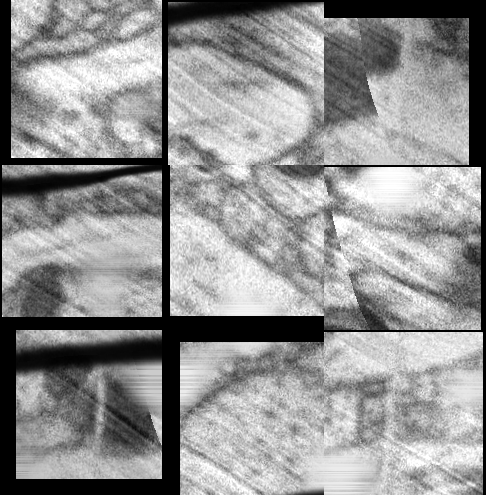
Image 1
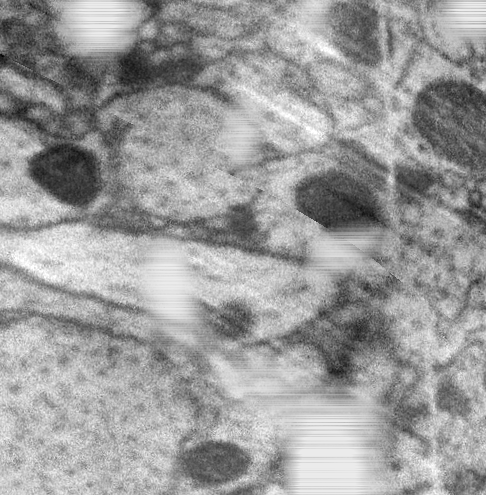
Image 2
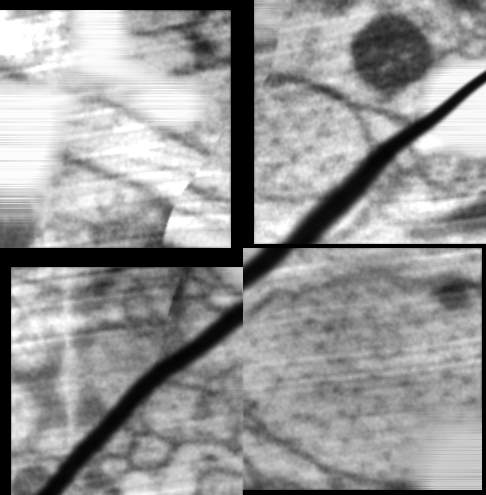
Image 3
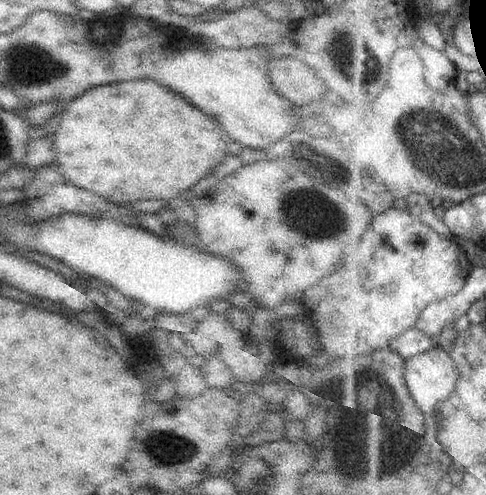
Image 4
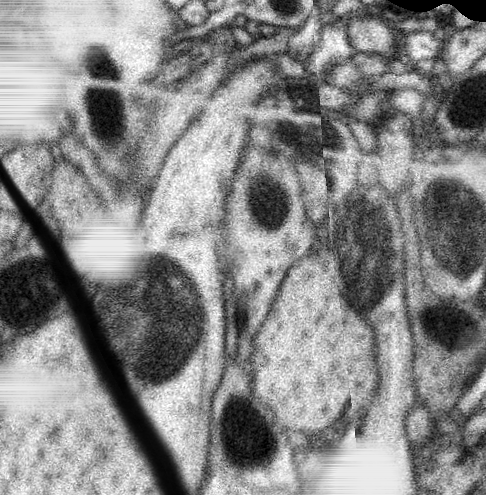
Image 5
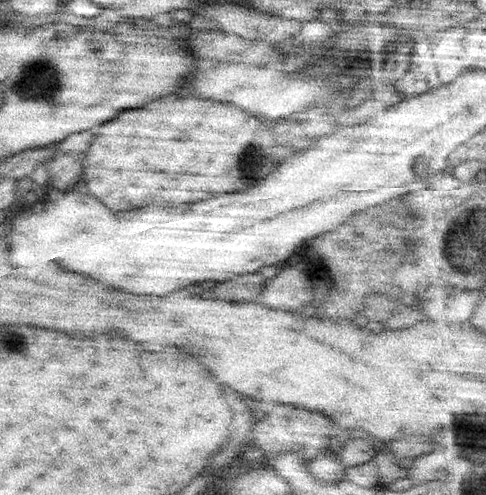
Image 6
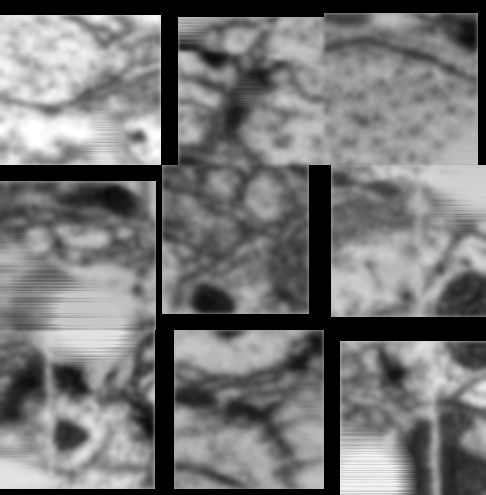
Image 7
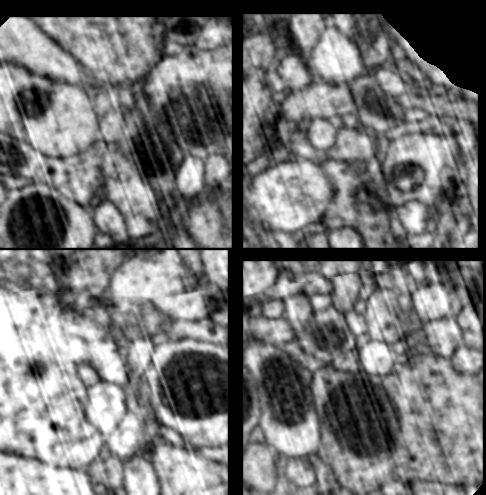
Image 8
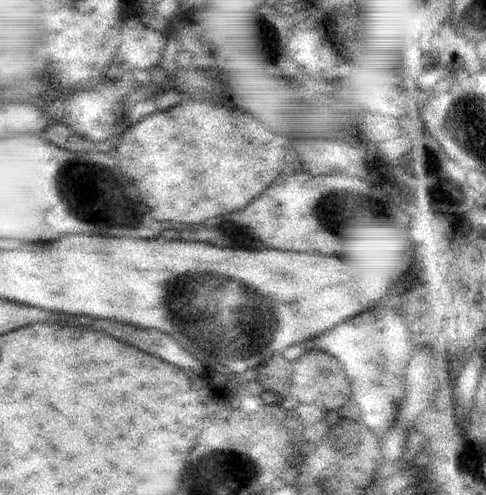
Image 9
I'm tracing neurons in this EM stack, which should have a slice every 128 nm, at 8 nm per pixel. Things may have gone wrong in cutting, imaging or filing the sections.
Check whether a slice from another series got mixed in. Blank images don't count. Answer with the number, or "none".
8

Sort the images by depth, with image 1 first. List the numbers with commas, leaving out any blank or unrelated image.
1, 6, 3, 7, 4, 2, 9, 5

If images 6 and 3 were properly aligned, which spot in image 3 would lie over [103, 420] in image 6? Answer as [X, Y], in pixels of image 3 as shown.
[362, 384]

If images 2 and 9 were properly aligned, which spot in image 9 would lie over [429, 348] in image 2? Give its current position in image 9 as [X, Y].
[440, 343]

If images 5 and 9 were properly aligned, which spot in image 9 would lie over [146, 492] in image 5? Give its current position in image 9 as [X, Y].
[12, 361]

